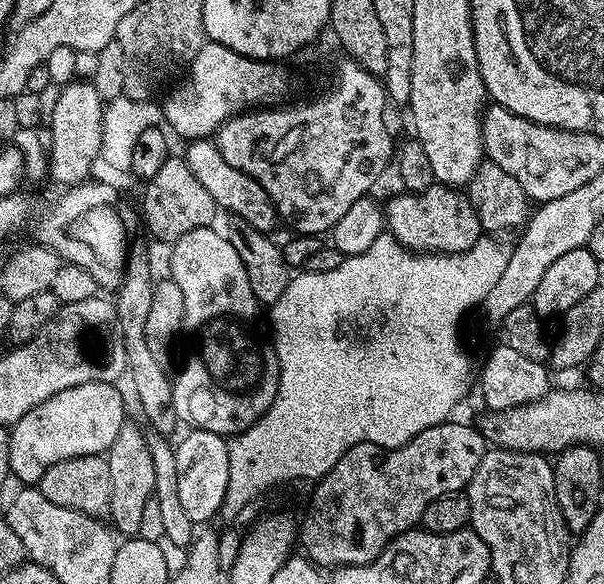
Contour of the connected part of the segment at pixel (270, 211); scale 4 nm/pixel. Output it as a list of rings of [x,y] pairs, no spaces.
[[[190,140],[184,159],[187,167],[191,167],[191,172],[195,174],[195,179],[199,179],[199,183],[203,183],[203,188],[211,195],[211,199],[215,199],[218,210],[225,212],[226,209],[229,215],[251,223],[251,227],[255,227],[260,233],[274,232],[273,228],[279,225],[279,218],[267,191],[263,191],[263,187],[259,187],[259,183],[255,183],[251,175],[231,167],[231,163],[227,163],[227,159],[223,159],[223,155],[217,150],[216,140]]]

